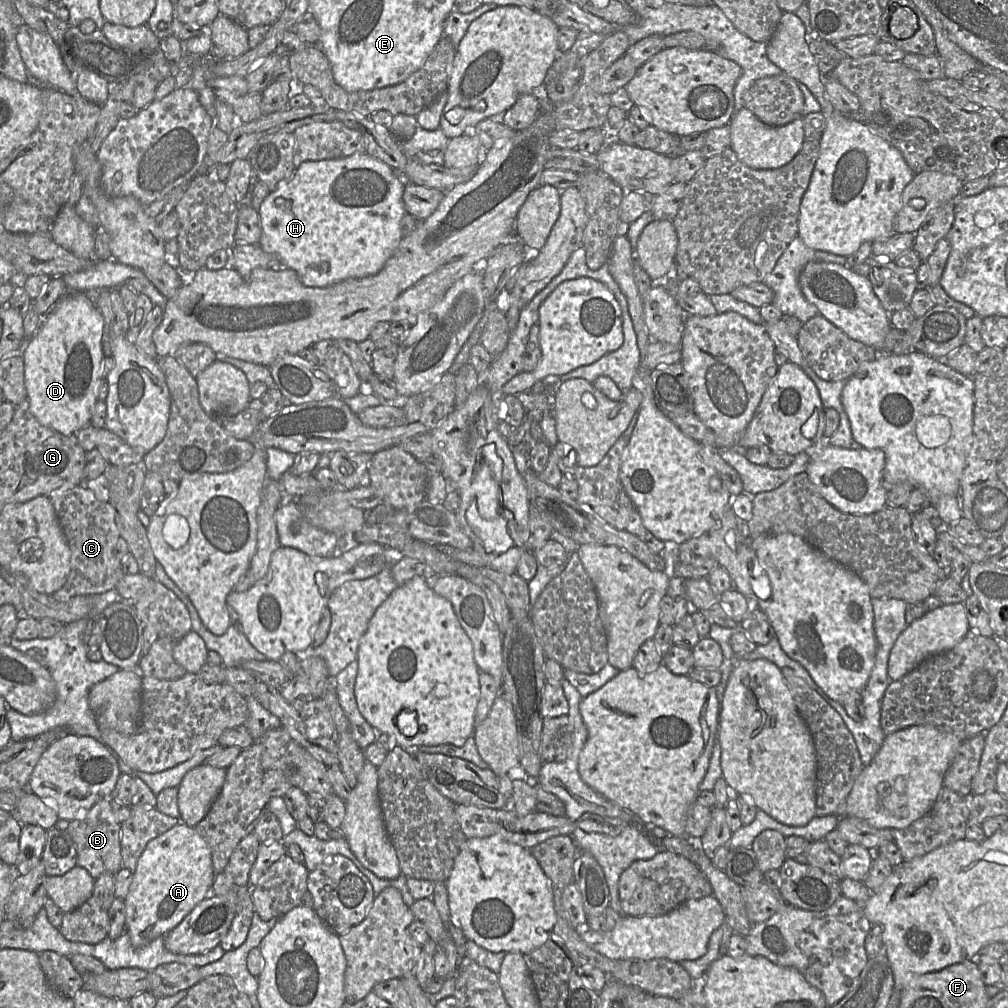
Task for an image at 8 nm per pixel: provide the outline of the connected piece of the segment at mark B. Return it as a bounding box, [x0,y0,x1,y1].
[68,799,124,880]

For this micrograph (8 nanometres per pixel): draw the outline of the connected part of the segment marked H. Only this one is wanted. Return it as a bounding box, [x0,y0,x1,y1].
[258,152,406,287]

